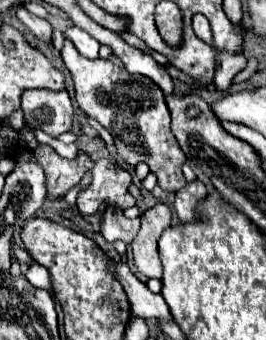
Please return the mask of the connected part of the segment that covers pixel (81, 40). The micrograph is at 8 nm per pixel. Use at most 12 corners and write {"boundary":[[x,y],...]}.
{"boundary":[[74,26],[64,32],[82,56],[98,58],[100,42]]}

